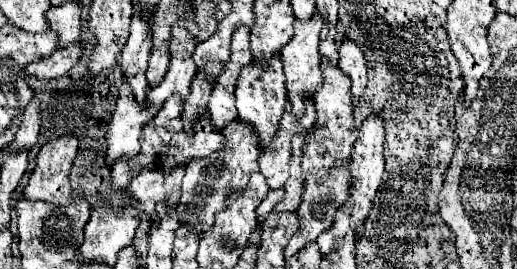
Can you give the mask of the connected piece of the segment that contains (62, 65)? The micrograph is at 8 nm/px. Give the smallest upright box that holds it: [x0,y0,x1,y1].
[24,42,82,80]

